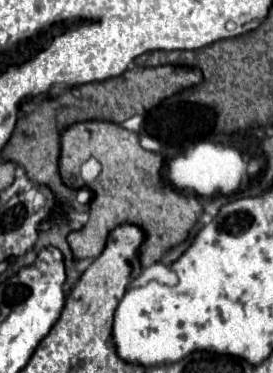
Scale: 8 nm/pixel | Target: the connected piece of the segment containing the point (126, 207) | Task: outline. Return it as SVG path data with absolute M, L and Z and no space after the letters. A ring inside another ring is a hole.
M84 121L66 129L66 133L62 133L62 161L60 161L60 173L66 185L82 187L80 165L90 157L100 161L102 173L90 185L96 197L90 203L88 223L80 231L68 235L68 243L76 259L98 257L106 247L106 239L110 231L122 223L136 223L144 227L146 241L140 249L140 259L144 267L158 263L164 251L170 251L178 243L186 241L192 227L202 217L204 207L194 195L182 195L178 191L178 197L170 197L170 191L174 187L162 183L162 175L160 175L164 167L164 157L158 153L144 151L136 131L128 131L110 121ZM134 161L140 161L138 167L144 167L144 171L132 169ZM130 173L132 173L132 181L130 181ZM126 181L130 181L130 185L126 185ZM124 185L126 189L122 189Z

